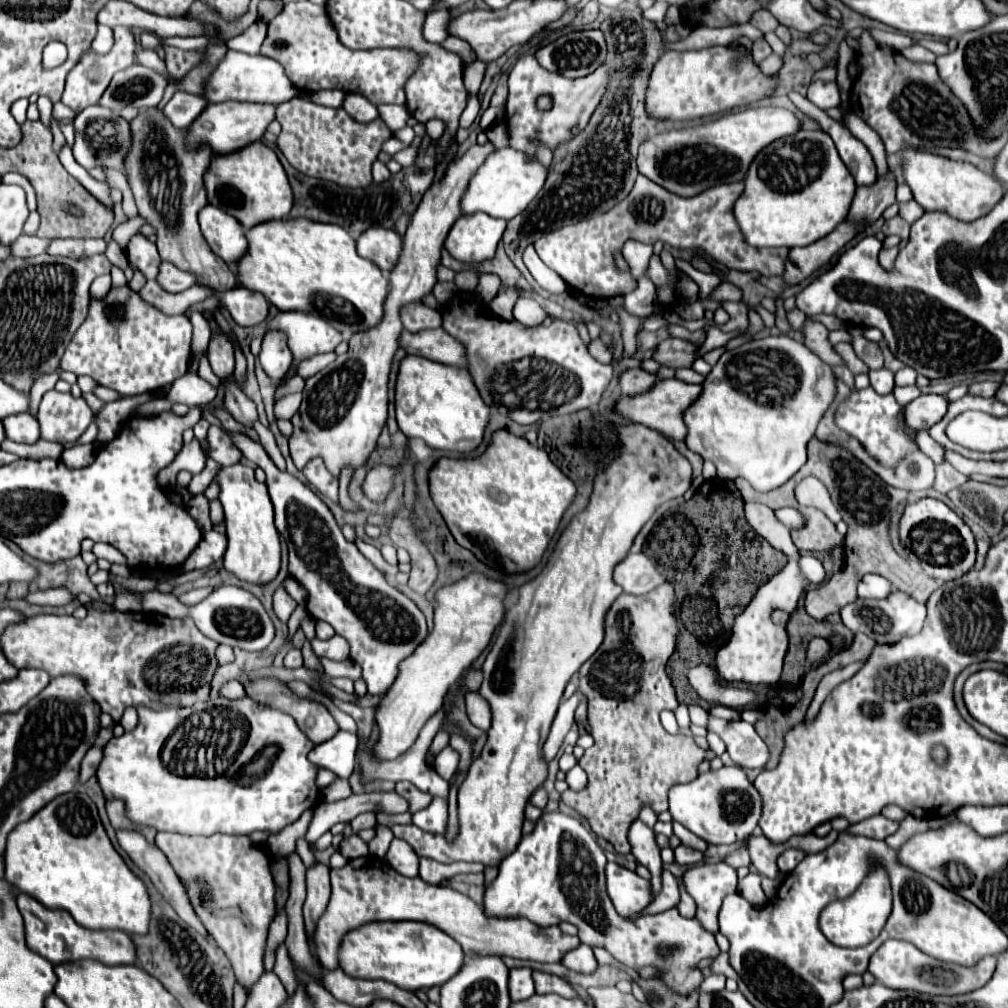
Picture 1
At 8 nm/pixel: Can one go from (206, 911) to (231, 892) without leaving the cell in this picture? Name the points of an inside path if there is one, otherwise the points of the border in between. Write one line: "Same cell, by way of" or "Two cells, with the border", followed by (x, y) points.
Same cell, by way of (222, 903)

